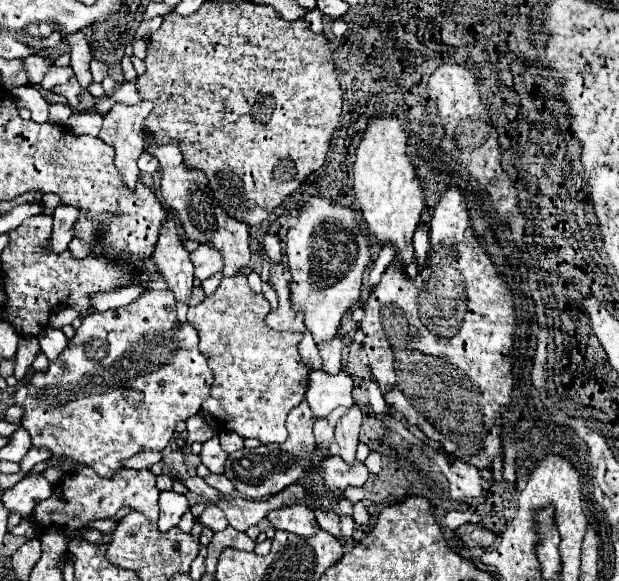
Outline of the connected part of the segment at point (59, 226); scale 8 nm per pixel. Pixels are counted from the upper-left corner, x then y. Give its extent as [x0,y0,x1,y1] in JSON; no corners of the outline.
[41,206,77,254]

